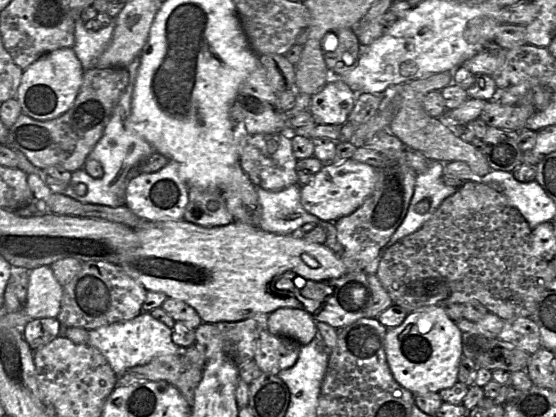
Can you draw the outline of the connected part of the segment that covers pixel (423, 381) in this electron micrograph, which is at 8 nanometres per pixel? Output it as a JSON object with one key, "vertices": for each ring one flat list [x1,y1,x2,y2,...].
{"vertices":[[441,306,421,307,410,312,399,326,387,330,385,354,394,379,402,387,414,395,439,393,458,381,463,356,461,331]]}

